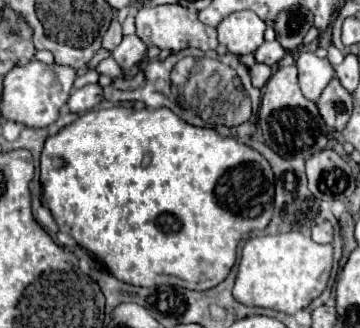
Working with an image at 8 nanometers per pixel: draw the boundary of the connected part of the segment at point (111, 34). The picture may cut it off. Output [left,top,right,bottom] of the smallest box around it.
[102,16,122,50]

